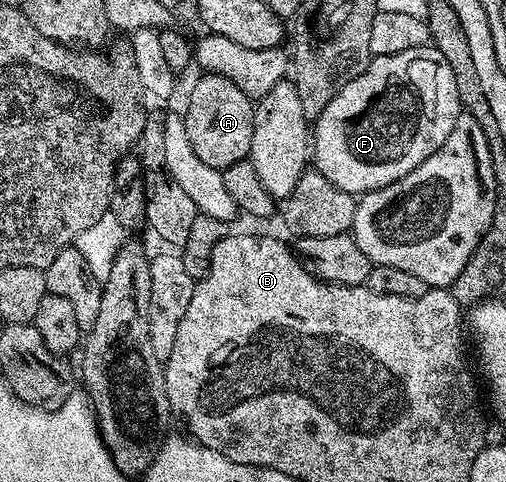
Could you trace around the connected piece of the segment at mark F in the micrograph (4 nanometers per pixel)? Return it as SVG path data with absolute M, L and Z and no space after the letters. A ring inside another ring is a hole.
M433 44L416 47L412 51L400 51L396 55L376 57L356 79L352 79L339 91L332 103L324 107L318 120L312 125L312 161L319 173L336 183L340 191L355 195L371 193L373 189L396 183L408 171L420 167L428 155L435 153L448 139L460 112L456 95L456 79L448 59L440 55Z

